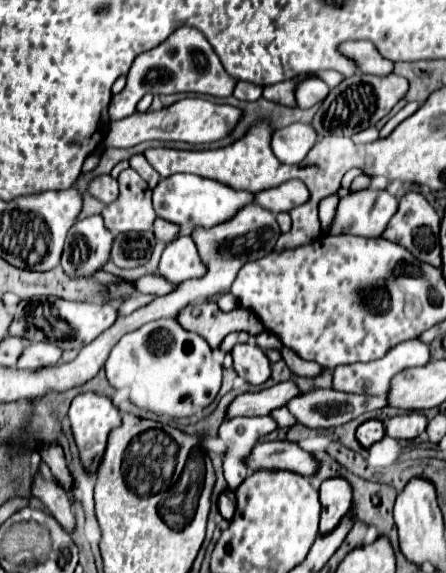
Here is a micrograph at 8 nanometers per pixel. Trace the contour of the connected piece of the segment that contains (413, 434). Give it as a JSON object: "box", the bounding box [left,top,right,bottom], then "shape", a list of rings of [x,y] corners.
{"box":[384,412,426,440],"shape":[[[410,412],[410,414],[400,414],[390,418],[384,426],[388,436],[398,438],[398,440],[414,440],[418,438],[418,434],[422,434],[426,430],[426,416],[418,414],[418,412]]]}

